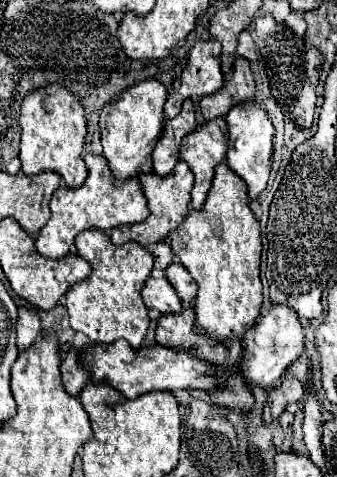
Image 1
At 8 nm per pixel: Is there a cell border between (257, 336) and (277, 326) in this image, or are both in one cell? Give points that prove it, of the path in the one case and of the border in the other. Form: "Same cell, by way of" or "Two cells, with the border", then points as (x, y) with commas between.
Same cell, by way of (267, 332)

